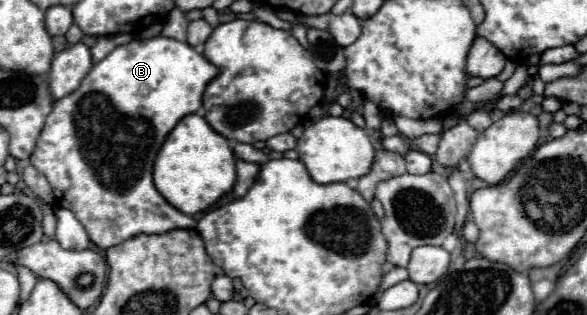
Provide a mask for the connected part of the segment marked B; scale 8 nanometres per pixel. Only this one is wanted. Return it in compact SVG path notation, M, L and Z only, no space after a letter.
M156 36L116 46L104 60L92 66L76 92L56 100L46 118L44 130L38 136L30 162L50 182L56 206L70 208L98 248L106 250L118 246L136 234L164 234L176 228L196 228L196 220L192 216L178 212L156 190L152 182L152 168L156 154L172 128L184 116L202 108L206 84L210 84L216 74L218 68L198 54L188 42Z

